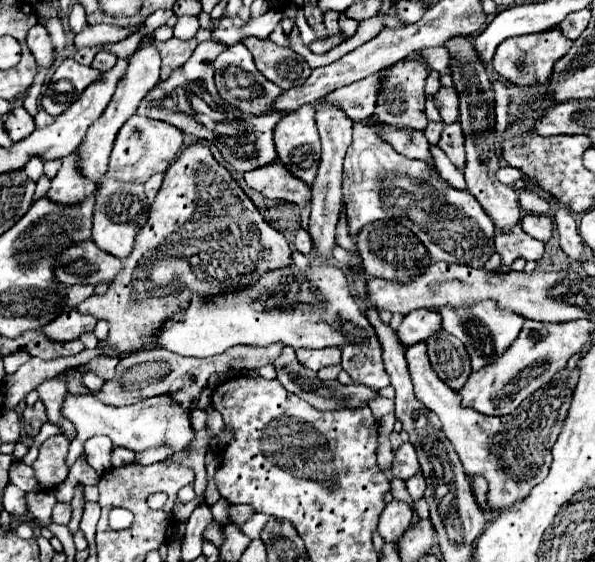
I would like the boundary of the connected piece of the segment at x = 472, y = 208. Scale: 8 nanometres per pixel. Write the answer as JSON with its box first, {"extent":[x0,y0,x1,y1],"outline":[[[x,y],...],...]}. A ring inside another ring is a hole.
{"extent":[342,123,494,263],"outline":[[[358,123],[354,125],[354,139],[346,151],[346,157],[344,157],[344,181],[342,181],[342,195],[346,197],[346,203],[344,203],[344,211],[346,211],[346,221],[348,221],[348,231],[350,231],[350,237],[354,239],[358,235],[358,231],[368,225],[368,223],[374,223],[374,221],[382,221],[382,219],[394,219],[396,223],[402,223],[404,227],[408,227],[412,233],[418,235],[418,239],[426,245],[428,253],[430,253],[430,259],[432,261],[448,261],[448,263],[466,263],[466,249],[494,249],[494,225],[490,221],[490,217],[480,209],[480,203],[468,193],[468,191],[458,191],[454,189],[452,185],[448,185],[448,181],[444,181],[436,169],[432,169],[426,161],[418,161],[418,159],[408,159],[400,153],[396,153],[386,141],[382,141],[372,127],[364,125],[364,123]]]}

